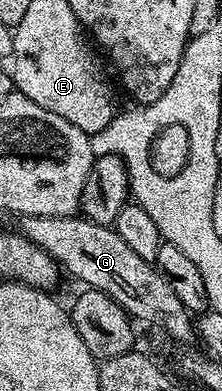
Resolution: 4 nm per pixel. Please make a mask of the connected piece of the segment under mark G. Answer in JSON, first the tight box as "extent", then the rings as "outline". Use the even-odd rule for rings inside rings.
{"extent":[18,216,197,342],"outline":[[[22,216],[18,222],[18,233],[46,251],[66,273],[68,270],[77,281],[83,282],[79,284],[105,292],[117,300],[117,304],[121,304],[123,311],[136,323],[160,326],[169,337],[179,342],[196,341],[197,326],[192,311],[177,300],[173,288],[165,276],[161,276],[155,263],[141,260],[141,256],[137,256],[137,252],[133,252],[133,248],[129,248],[129,244],[125,244],[111,226],[91,222],[86,216]]]}

